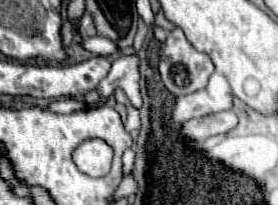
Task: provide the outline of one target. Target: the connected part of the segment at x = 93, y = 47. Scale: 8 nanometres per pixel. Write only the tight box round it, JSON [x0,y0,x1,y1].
[84,36,118,56]

